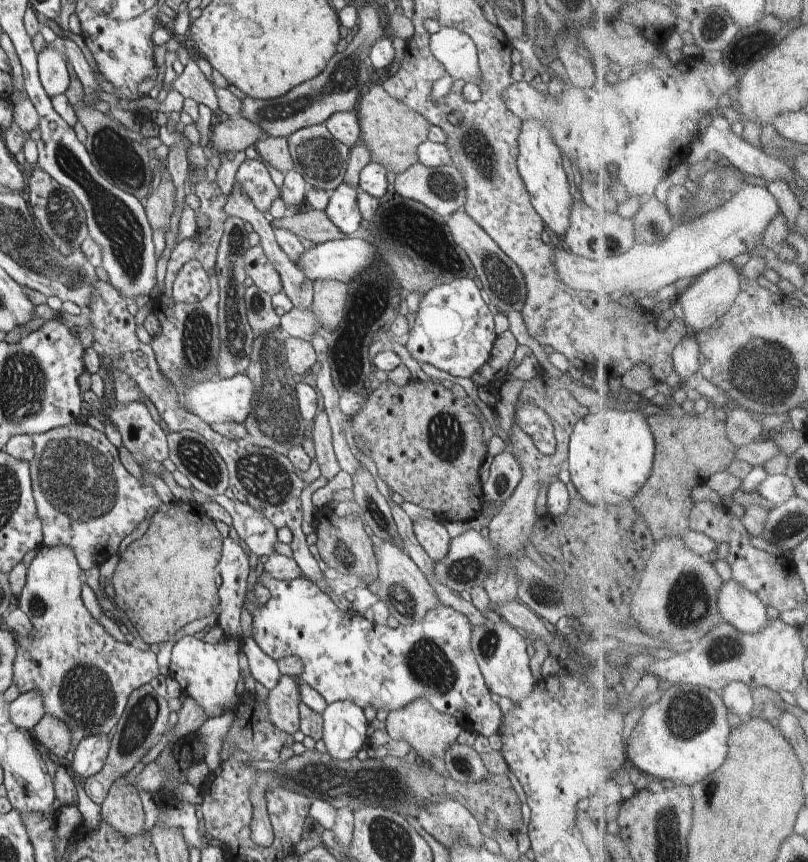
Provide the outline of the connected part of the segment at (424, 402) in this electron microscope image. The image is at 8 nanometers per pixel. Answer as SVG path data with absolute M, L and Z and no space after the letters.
M412 378L412 380L408 381L404 386L398 386L391 381L386 381L382 383L378 389L374 391L368 390L366 404L362 406L362 410L358 411L358 414L355 414L349 419L354 430L355 440L358 442L357 446L359 450L376 464L376 470L380 473L380 479L386 482L391 492L398 492L406 502L413 502L420 506L420 508L432 510L438 519L448 524L457 522L462 525L468 521L480 519L479 517L485 497L483 496L483 488L479 476L480 467L488 453L488 447L486 447L482 438L482 426L480 421L478 421L476 415L471 412L465 398L454 396L453 392L442 385L440 380L422 382Z

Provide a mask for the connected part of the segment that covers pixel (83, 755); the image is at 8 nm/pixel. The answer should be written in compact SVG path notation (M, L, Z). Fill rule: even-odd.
M94 734L82 738L74 747L73 759L66 764L68 769L74 770L74 774L81 780L98 774L104 764L110 750L111 742L106 734Z

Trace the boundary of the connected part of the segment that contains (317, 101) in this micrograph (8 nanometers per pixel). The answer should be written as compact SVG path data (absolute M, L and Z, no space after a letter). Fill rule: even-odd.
M366 1L358 5L358 9L360 18L358 31L356 34L351 34L347 48L342 53L337 52L332 56L330 62L326 64L324 70L316 78L296 85L290 92L275 99L255 99L247 97L241 100L242 110L238 115L248 118L254 124L258 124L262 128L262 132L264 132L264 139L266 137L289 137L293 132L301 128L325 123L332 114L342 111L354 111L360 91L369 79L376 77L373 64L370 62L370 50L372 50L372 47L380 38L384 38L387 32L381 24L378 8L375 8L370 2Z

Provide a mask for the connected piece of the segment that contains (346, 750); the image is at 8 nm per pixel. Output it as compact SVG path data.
M340 700L329 704L321 714L324 722L322 740L334 760L350 760L362 750L368 740L368 721L364 710L350 702Z

